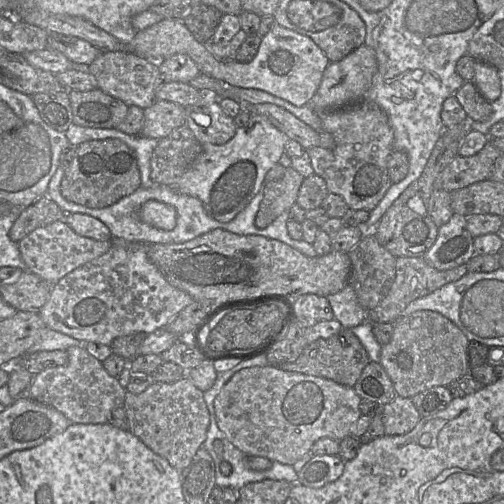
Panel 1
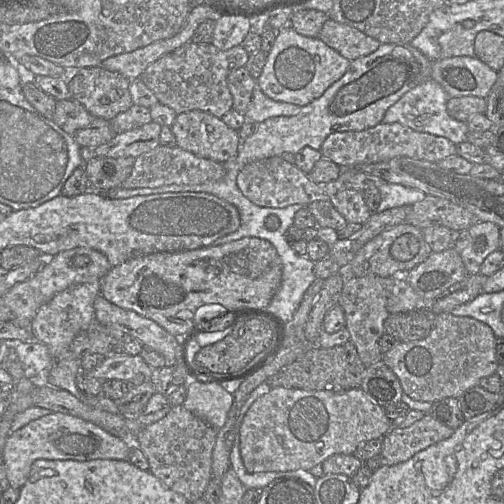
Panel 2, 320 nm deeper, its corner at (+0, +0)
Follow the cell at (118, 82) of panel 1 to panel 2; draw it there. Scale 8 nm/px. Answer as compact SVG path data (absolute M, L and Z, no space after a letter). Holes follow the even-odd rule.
M101 66L82 68L69 73L71 98L95 118L110 121L132 106L128 78Z

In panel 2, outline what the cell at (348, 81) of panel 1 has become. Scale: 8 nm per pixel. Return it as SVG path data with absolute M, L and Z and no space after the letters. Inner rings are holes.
M410 43L381 44L371 54L352 60L349 68L339 80L334 82L322 96L303 106L295 116L277 116L260 122L256 132L242 140L236 159L243 165L247 165L257 160L281 156L284 153L297 154L306 146L320 150L324 140L334 132L361 131L381 123L388 108L395 104L406 92L428 79L433 79L439 83L450 98L461 96L487 98L497 80L497 76L498 72L491 69L476 56L430 60Z

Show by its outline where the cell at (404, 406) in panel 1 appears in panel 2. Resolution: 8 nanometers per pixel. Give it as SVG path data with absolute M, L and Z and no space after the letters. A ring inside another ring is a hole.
M428 414L408 427L392 427L383 437L380 463L390 466L405 462L418 452L448 439L454 431Z

